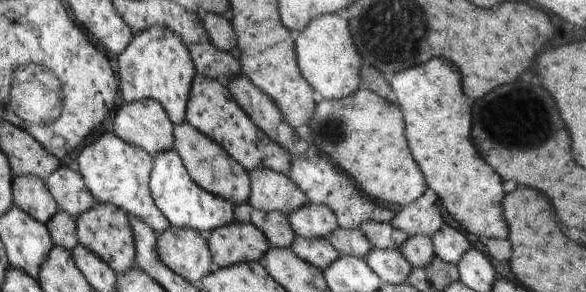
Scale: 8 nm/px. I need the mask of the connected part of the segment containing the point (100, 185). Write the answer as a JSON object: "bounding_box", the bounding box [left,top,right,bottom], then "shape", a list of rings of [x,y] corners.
{"bounding_box":[77,132,170,234],"shape":[[[103,132],[91,144],[80,150],[77,166],[95,202],[114,204],[127,213],[129,218],[135,215],[136,219],[143,219],[155,234],[162,233],[170,227],[167,218],[156,207],[151,196],[149,179],[153,170],[153,156],[147,151],[125,142],[114,132]]]}

